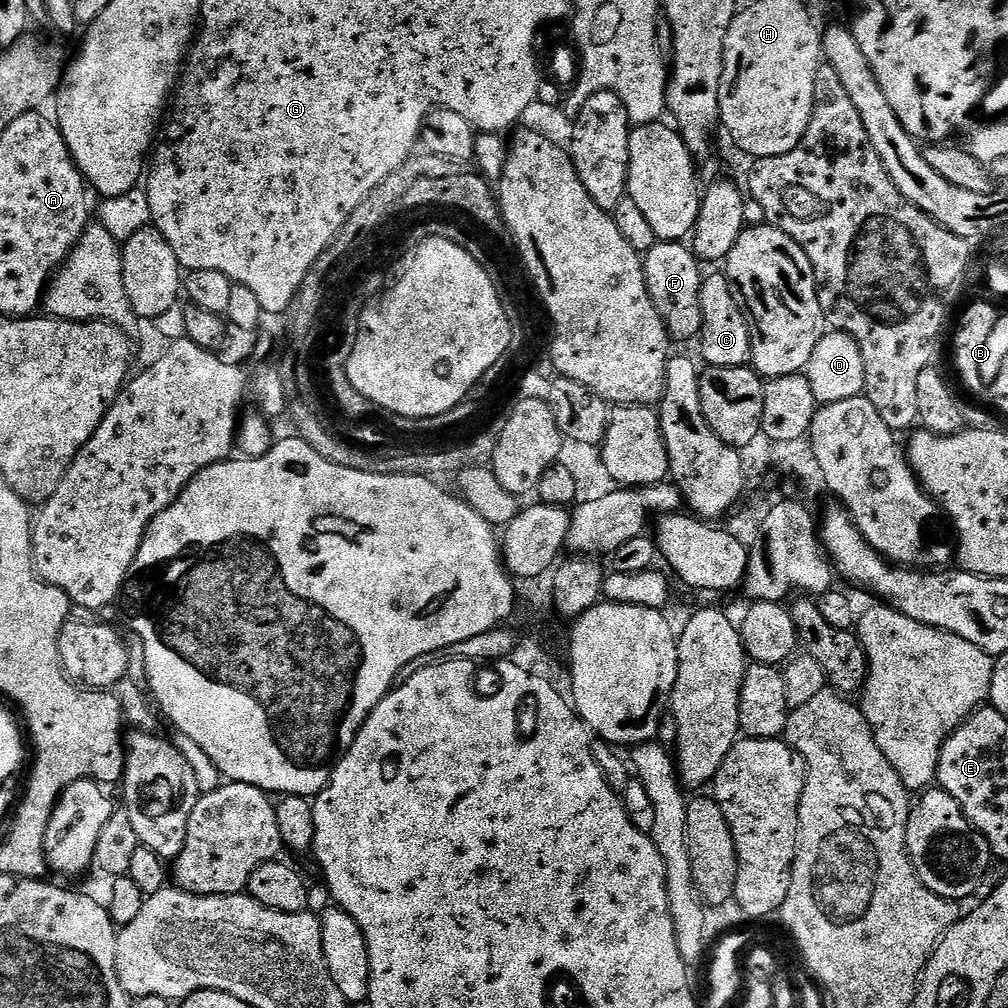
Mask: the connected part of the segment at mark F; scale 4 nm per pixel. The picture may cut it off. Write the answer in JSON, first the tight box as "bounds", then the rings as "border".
{"bounds":[643,241,703,343],"border":[[[657,241],[643,257],[644,277],[648,296],[655,304],[667,327],[668,335],[677,343],[695,339],[702,326],[700,292],[703,273],[700,262],[691,247],[681,241]]]}

